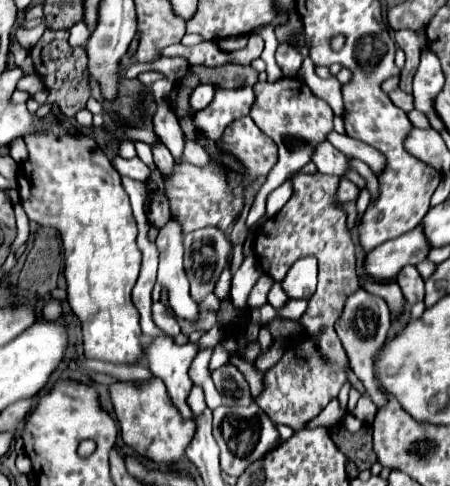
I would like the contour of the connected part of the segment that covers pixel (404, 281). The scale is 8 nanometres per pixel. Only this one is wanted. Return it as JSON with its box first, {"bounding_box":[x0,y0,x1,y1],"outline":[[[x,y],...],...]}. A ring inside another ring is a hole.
{"bounding_box":[396,265,424,305],"outline":[[[406,265],[398,277],[396,277],[402,293],[404,293],[404,299],[408,305],[414,305],[418,301],[424,299],[424,279],[420,277],[420,273],[416,271],[414,265]]]}

